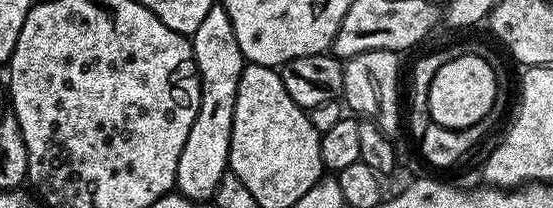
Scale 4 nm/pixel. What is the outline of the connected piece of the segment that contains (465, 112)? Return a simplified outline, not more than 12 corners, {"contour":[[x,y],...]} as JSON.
{"contour":[[453,58],[429,86],[431,123],[468,128],[500,96],[494,63]]}

